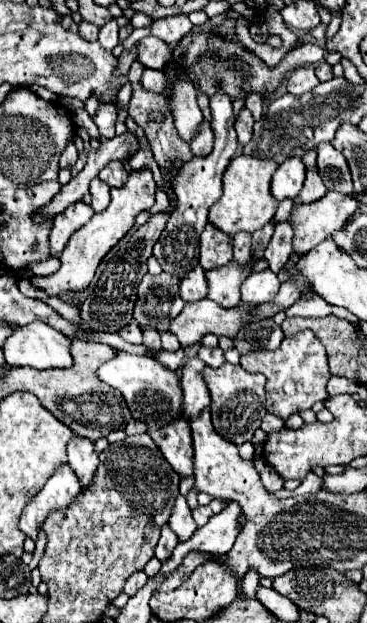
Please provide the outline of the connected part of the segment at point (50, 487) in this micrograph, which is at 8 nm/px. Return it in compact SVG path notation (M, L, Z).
M61 465L57 473L41 489L41 493L37 493L25 505L21 513L19 529L25 533L25 537L37 541L41 525L45 523L47 515L51 511L67 509L79 493L81 493L81 485L77 483L77 477L73 477L73 469L69 469L69 465Z

